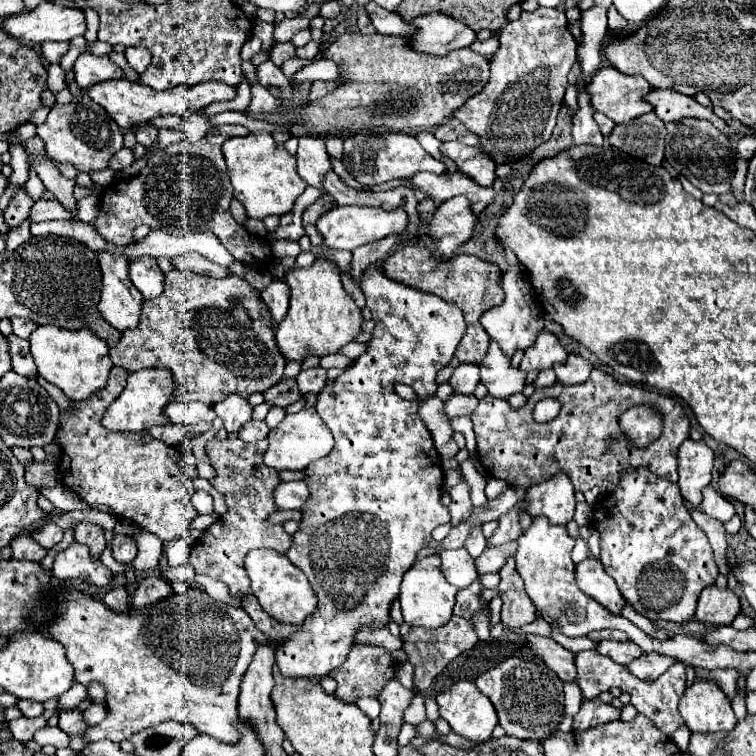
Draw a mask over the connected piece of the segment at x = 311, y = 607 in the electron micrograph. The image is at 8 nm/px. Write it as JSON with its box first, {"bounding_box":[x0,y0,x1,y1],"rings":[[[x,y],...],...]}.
{"bounding_box":[244,548,316,624],"rings":[[[268,548],[252,550],[244,560],[244,568],[252,582],[252,594],[258,598],[260,606],[278,622],[302,624],[316,610],[316,594],[308,586],[308,578],[284,554]]]}

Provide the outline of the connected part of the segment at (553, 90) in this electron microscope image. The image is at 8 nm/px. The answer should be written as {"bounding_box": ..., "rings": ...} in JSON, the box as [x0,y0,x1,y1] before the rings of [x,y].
{"bounding_box":[454,8,576,164],"rings":[[[538,8],[534,12],[522,12],[516,22],[508,22],[500,30],[500,48],[490,58],[490,76],[486,86],[460,106],[454,116],[480,136],[480,148],[492,156],[498,164],[514,164],[526,158],[534,148],[552,136],[556,126],[556,116],[564,100],[566,74],[576,60],[576,42],[568,30],[568,20],[564,8]]]}

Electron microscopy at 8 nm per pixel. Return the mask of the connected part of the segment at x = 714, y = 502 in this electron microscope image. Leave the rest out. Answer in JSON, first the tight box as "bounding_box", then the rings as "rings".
{"bounding_box":[700,486,736,522],"rings":[[[706,486],[702,490],[702,504],[700,504],[700,510],[706,512],[708,516],[720,520],[720,522],[728,522],[736,512],[734,512],[734,506],[730,500],[726,500],[720,492],[714,490],[714,486]]]}

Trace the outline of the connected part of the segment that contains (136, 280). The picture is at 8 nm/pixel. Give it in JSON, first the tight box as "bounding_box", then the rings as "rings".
{"bounding_box":[130,256,164,300],"rings":[[[142,256],[142,258],[138,258],[130,264],[130,280],[142,292],[144,300],[152,300],[152,298],[160,296],[160,292],[164,290],[164,274],[162,274],[162,270],[158,268],[158,264],[152,256]]]}

